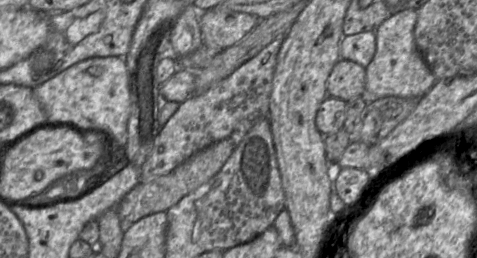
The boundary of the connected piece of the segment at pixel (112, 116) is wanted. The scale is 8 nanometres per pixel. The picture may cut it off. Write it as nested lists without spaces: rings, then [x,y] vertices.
[[[93,57],[78,62],[48,81],[33,89],[47,118],[43,121],[71,121],[84,127],[99,127],[107,130],[118,144],[124,148],[127,142],[128,120],[131,112],[131,99],[127,66],[124,57]]]

